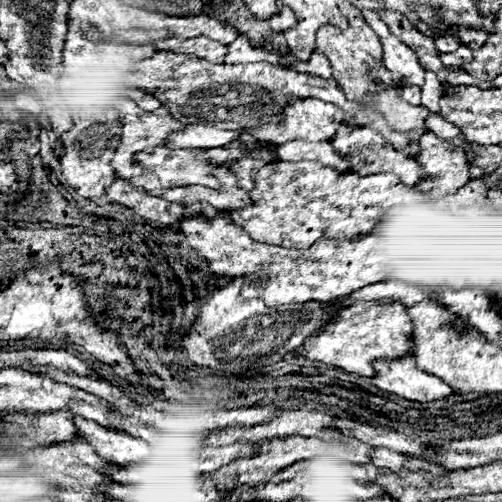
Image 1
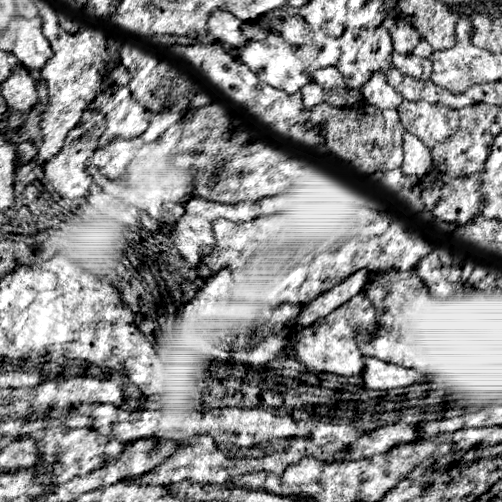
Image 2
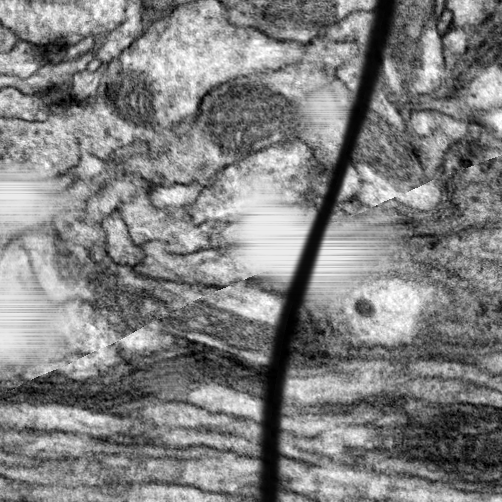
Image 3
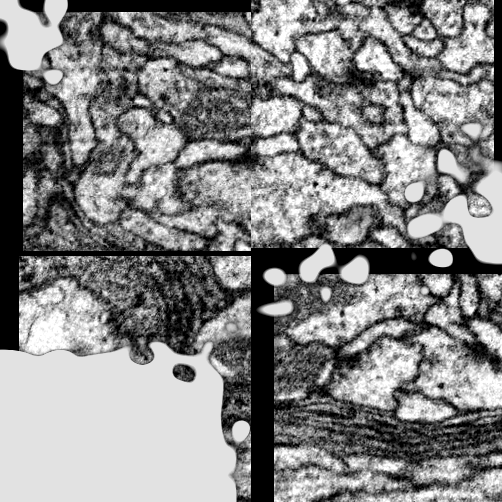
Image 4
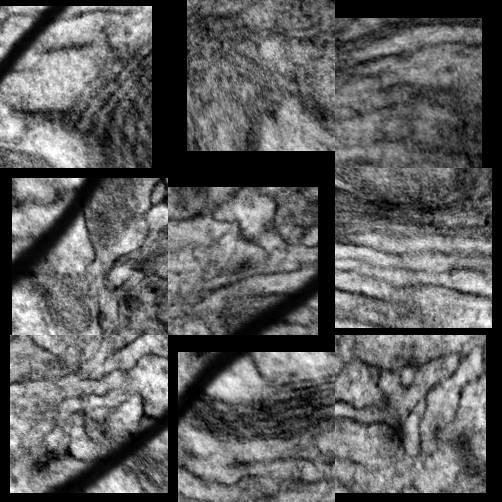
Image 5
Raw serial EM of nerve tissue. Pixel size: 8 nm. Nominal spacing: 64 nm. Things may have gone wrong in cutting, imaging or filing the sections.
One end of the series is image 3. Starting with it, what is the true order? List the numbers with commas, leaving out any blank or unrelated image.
3, 5, 1, 4, 2

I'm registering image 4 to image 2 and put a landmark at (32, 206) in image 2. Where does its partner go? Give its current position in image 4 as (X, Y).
(59, 234)

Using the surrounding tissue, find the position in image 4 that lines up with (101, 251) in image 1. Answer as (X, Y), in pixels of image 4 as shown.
(117, 271)

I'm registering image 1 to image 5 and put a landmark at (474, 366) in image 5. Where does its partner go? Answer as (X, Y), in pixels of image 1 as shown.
(369, 17)

